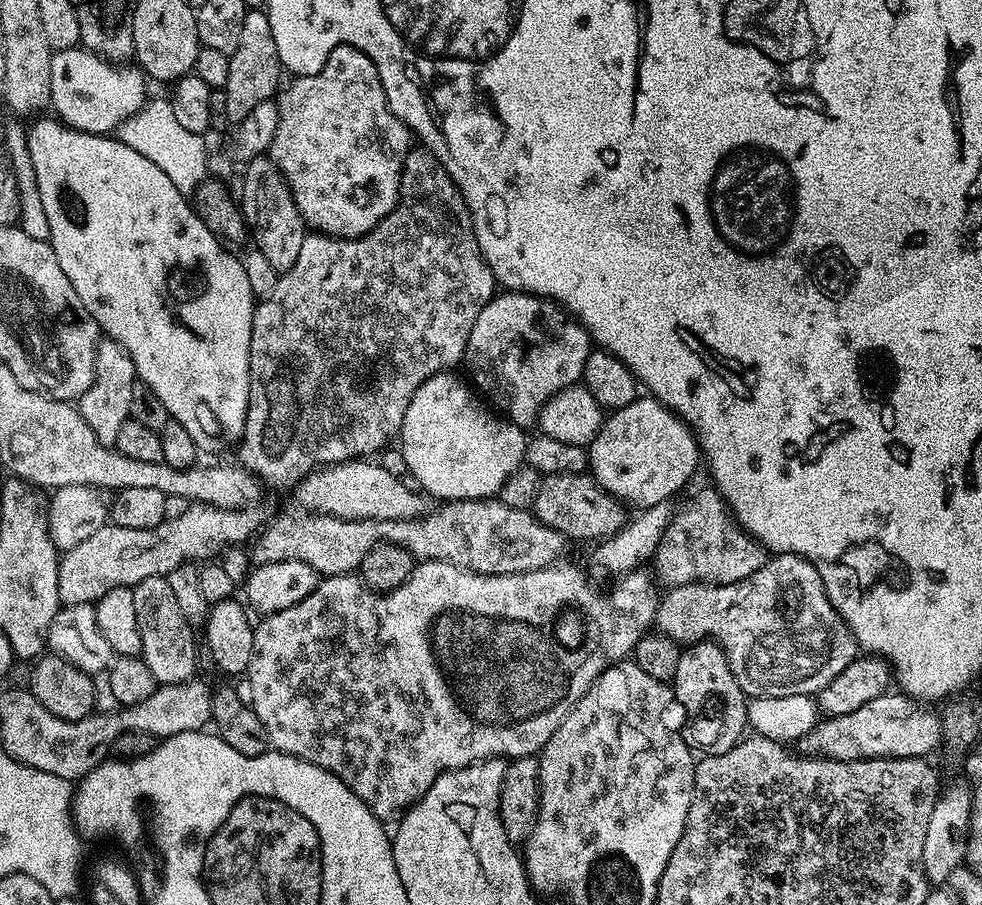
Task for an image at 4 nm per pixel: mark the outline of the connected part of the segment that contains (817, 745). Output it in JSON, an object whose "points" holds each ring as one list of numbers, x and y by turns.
{"points":[[885,694,858,706,850,714,821,719,798,741,799,751,808,758,826,760,879,760,881,758,924,758,929,745,939,749,932,716,917,712,919,703,903,694]]}

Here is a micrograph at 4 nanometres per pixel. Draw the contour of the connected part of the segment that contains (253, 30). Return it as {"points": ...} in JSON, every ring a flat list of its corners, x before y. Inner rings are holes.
{"points":[[249,10,246,18,242,18,242,34,238,37,238,50,232,52,228,61,230,74,226,78,226,86,222,89,224,112,232,122,239,122,248,117,254,106,272,100,281,87,282,69,278,46,274,44,274,30,270,28,267,11]]}

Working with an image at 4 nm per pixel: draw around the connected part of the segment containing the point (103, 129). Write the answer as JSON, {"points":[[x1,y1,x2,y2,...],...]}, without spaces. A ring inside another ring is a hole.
{"points":[[83,46,75,48,62,48,52,53,52,65,50,66,50,94,52,95,51,107,56,108,55,115,69,129,77,132,95,132,108,134,117,128,121,121,139,111,146,103,144,96,144,83,146,77,139,67,124,68,119,72,119,67,113,66,103,57,89,52]]}

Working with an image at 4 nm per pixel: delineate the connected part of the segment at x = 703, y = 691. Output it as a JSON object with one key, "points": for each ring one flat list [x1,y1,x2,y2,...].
{"points":[[701,640,698,644,689,644,683,649,678,658,678,670,670,681,670,687,676,692,677,700,682,704,686,718,681,736,686,746,693,753,704,756,725,754,743,738,749,731,748,726,748,701,738,678,734,678,734,670,730,670,730,662,726,662,726,654,714,640]]}

